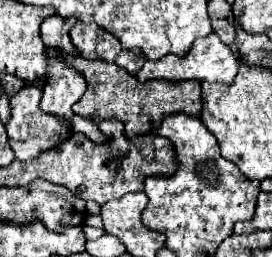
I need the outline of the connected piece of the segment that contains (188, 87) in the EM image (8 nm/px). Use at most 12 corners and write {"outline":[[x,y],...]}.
{"outline":[[68,57],[88,79],[76,115],[118,119],[128,137],[168,113],[198,117],[200,81],[144,81]]}

